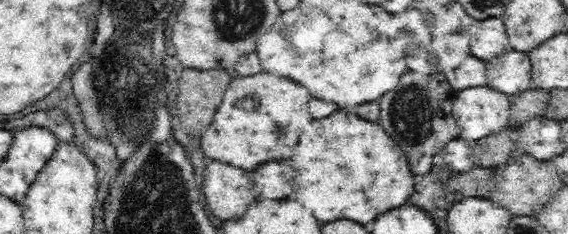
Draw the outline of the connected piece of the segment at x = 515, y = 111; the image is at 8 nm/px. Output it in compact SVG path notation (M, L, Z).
M531 89L511 95L511 119L524 123L537 116L543 116L548 106L550 92L546 89Z

